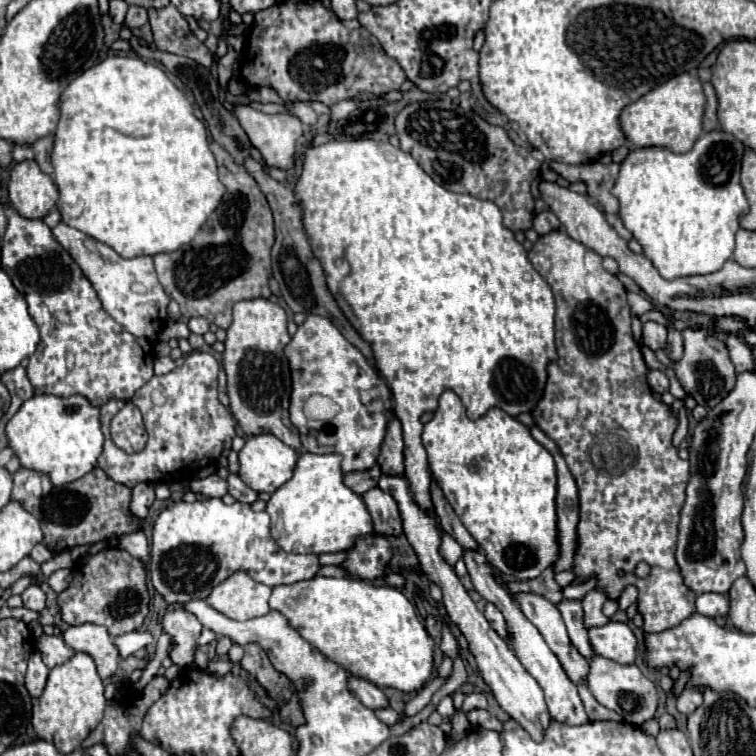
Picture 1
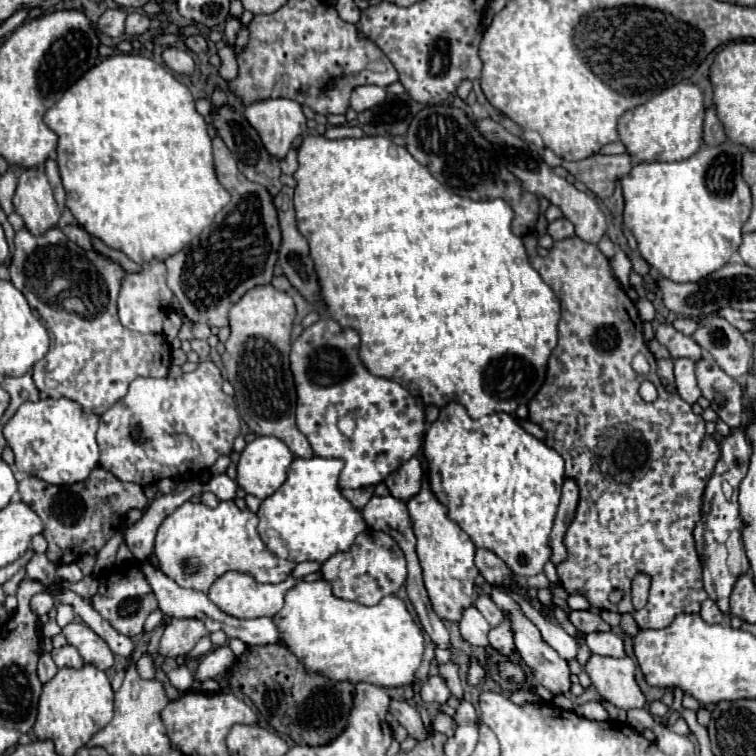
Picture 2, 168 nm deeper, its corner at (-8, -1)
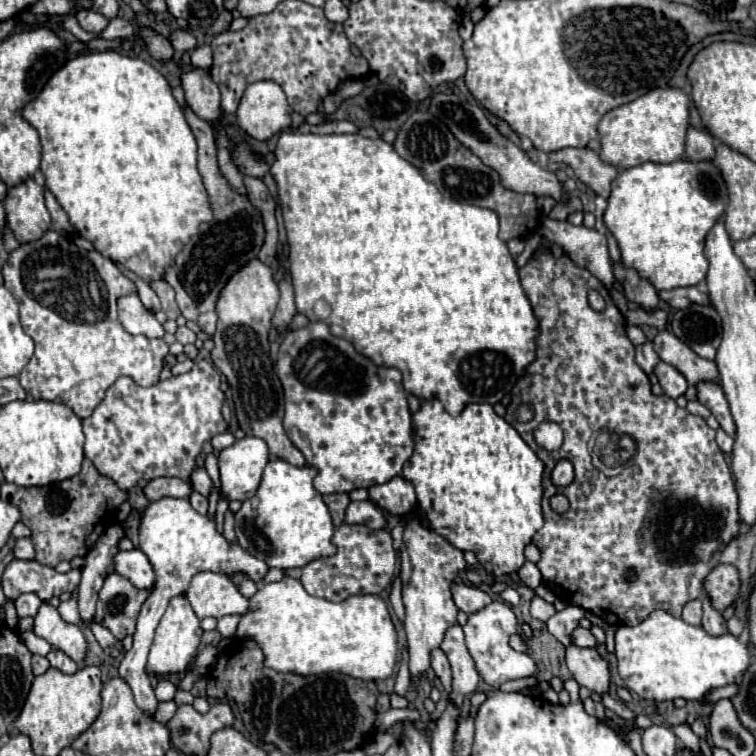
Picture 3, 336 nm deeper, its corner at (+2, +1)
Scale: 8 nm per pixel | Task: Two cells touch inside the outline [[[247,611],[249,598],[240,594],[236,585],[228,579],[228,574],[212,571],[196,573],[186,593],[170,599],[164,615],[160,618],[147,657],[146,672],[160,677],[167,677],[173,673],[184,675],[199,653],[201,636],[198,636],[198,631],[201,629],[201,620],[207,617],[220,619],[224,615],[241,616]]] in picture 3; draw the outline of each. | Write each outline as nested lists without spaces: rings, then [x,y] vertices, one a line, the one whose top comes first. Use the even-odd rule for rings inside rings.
[[[212,571],[196,573],[185,596],[193,613],[201,620],[207,617],[220,619],[224,615],[241,616],[249,611],[249,598],[240,594],[236,585],[228,579],[228,574]]]
[[[185,594],[170,599],[164,615],[156,626],[156,633],[154,633],[147,657],[146,672],[160,677],[167,677],[173,673],[184,675],[191,668],[199,653],[201,636],[198,636],[198,631],[200,629],[201,619],[198,619],[193,613],[192,606],[189,605]]]

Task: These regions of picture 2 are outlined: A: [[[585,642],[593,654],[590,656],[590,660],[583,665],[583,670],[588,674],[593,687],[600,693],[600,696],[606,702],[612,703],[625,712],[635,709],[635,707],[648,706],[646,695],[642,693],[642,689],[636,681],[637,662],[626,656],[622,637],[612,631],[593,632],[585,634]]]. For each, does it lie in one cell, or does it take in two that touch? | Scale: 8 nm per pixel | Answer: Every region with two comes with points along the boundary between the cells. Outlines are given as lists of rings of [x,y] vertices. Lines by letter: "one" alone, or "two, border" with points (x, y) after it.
A: two, border (593, 654), (614, 657), (626, 656)

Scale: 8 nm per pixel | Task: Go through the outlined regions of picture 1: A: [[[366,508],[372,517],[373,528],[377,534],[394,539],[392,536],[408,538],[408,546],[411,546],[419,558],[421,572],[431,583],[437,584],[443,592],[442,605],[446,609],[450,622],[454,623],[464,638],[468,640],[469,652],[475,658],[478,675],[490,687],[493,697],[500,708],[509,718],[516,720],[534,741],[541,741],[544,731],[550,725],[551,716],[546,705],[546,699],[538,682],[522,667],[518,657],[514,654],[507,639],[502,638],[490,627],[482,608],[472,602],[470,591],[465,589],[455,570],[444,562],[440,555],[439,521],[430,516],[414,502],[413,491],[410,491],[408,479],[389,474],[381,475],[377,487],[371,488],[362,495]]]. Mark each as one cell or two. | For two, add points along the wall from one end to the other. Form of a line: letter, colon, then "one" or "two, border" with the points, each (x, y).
A: two, border (376, 487), (387, 491), (396, 502), (402, 521), (403, 535)

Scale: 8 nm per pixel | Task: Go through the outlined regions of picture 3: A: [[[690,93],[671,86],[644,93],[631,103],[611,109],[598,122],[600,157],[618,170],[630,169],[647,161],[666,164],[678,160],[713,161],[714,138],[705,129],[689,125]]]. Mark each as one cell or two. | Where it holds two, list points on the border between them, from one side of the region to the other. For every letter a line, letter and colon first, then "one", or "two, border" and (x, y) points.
A: two, border (689, 125), (685, 135), (682, 158)

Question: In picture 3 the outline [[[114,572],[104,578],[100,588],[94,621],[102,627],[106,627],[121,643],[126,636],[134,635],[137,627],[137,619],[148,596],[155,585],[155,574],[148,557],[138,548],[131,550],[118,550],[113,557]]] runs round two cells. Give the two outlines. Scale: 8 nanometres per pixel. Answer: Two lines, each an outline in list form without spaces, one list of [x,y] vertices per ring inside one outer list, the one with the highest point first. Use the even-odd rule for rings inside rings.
[[[138,548],[118,550],[113,557],[114,572],[126,577],[139,589],[153,590],[155,574],[148,557]]]
[[[109,573],[104,578],[102,588],[100,588],[97,608],[95,611],[94,621],[102,627],[106,627],[121,643],[126,636],[134,635],[137,627],[137,619],[142,608],[142,604],[146,602],[148,596],[152,593],[150,589],[139,589],[126,577],[121,577],[118,573]]]

